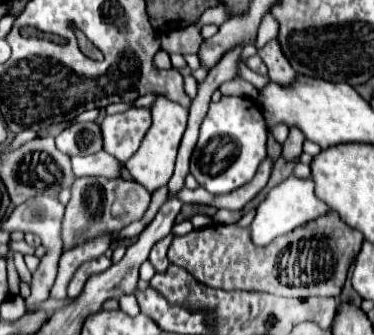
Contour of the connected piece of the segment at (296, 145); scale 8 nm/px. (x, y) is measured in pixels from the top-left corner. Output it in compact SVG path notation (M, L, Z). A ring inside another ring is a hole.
M290 127L290 135L286 139L286 143L282 145L282 155L292 161L294 157L298 157L302 153L302 143L306 141L306 137L300 133L300 129L294 129Z

